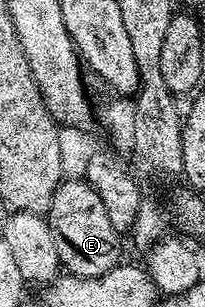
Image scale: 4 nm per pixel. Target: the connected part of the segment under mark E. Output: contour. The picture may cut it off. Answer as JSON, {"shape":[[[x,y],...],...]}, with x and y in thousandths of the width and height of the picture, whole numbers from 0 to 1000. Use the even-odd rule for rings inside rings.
{"shape":[[[317,580],[278,609],[263,642],[244,655],[224,691],[229,726],[259,759],[263,792],[307,879],[341,896],[385,896],[395,909],[478,909],[522,883],[546,883],[590,853],[585,779],[590,769],[537,733],[537,707],[517,707],[517,668],[498,668],[498,642],[405,580]]]}

